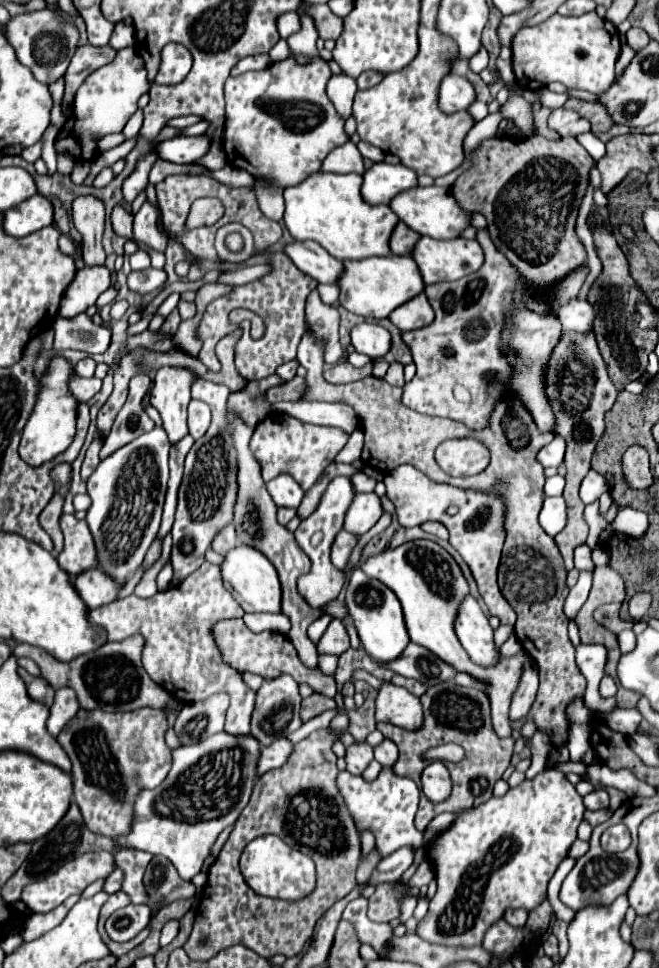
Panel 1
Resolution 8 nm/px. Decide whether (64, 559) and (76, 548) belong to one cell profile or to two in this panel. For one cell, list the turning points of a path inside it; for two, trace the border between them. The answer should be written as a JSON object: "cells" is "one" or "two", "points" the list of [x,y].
{"cells":"one","points":[[69,554]]}

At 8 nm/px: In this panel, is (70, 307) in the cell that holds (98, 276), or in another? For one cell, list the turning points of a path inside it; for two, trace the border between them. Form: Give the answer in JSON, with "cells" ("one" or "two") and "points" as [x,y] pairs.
{"cells":"one","points":[[85,289]]}

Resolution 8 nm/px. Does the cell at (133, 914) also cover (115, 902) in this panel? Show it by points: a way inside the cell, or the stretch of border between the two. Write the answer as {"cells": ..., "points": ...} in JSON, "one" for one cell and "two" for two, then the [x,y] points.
{"cells":"two","points":[[109,941],[105,928],[108,917],[110,917],[110,915],[112,915],[114,911],[127,907],[129,904],[131,904]]}

